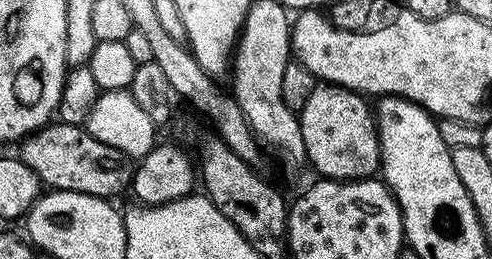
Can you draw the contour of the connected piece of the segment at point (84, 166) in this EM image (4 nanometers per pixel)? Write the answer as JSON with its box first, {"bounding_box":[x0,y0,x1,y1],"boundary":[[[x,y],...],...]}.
{"bounding_box":[18,121,133,200],"boundary":[[[53,121],[29,134],[19,143],[18,149],[18,157],[34,168],[49,191],[65,190],[112,200],[115,194],[127,191],[132,184],[133,159],[128,158],[126,152],[118,152],[118,148],[110,148],[110,144],[102,144],[102,140],[94,140],[84,126]]]}

